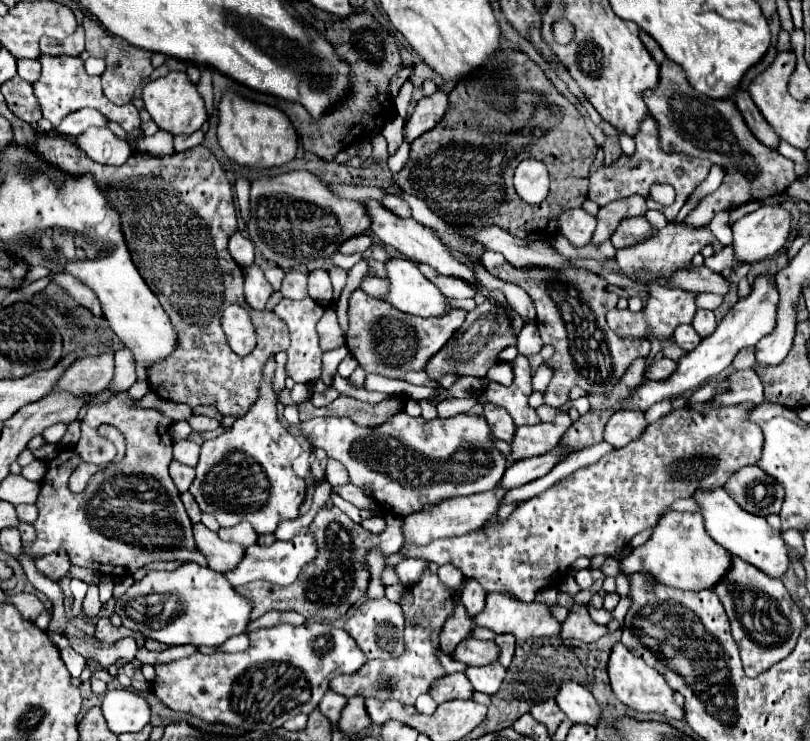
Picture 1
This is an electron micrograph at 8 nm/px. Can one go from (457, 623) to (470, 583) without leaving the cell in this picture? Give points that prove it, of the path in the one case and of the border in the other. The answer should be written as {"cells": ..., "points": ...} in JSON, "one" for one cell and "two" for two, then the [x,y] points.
{"cells":"two","points":[[459,599],[461,599],[462,601],[463,609],[465,609],[465,611],[468,612],[468,616],[471,617]]}

